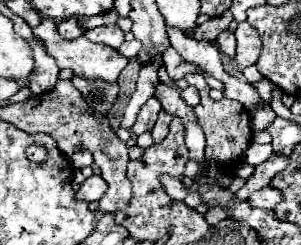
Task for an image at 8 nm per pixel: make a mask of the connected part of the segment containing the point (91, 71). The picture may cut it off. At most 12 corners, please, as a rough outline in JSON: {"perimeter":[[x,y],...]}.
{"perimeter":[[44,18],[34,34],[56,58],[86,80],[116,84],[128,58],[80,36],[56,34]]}

